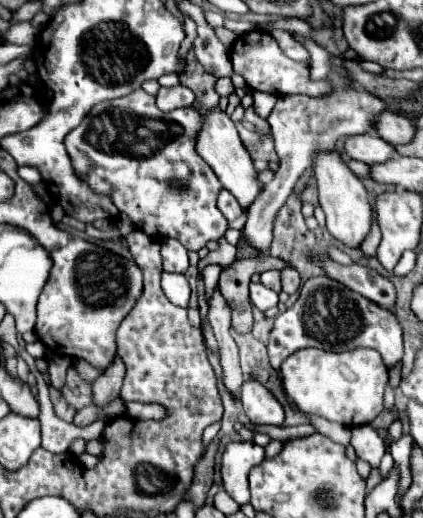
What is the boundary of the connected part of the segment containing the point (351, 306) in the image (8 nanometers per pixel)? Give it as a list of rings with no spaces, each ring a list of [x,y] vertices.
[[[314,276],[302,284],[298,300],[274,320],[266,344],[272,368],[278,370],[286,356],[308,346],[330,352],[368,346],[378,350],[384,358],[384,364],[392,368],[402,360],[402,328],[392,312],[384,312],[384,308],[370,304],[370,300],[364,300],[362,296],[350,292],[350,288],[338,284],[336,280],[330,280],[328,276]]]

